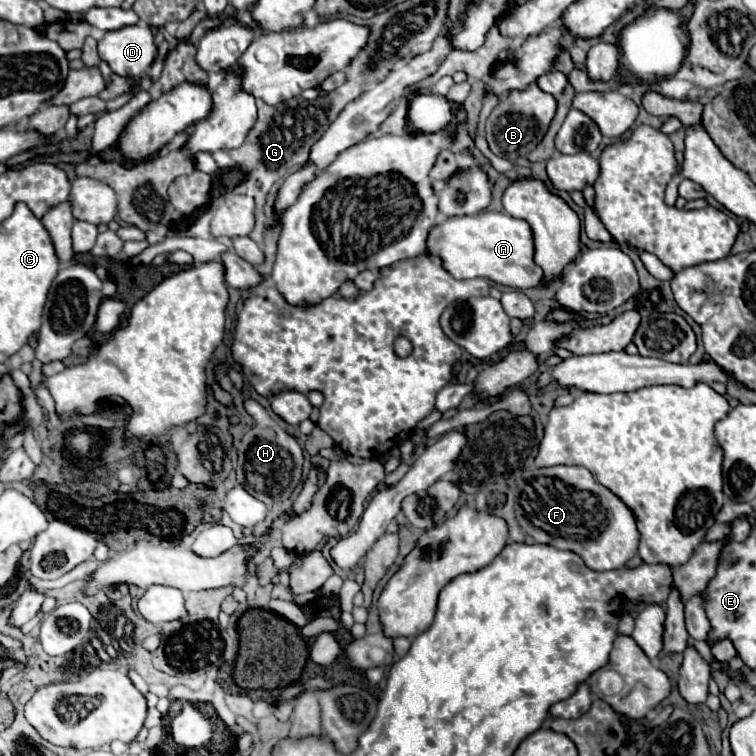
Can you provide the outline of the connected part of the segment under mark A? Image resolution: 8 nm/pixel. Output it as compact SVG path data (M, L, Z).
M483 211L479 215L467 217L449 217L443 223L435 225L427 239L427 249L443 259L443 267L455 279L473 279L487 277L493 283L507 285L513 289L531 289L547 287L543 269L535 265L535 245L533 233L527 221L515 219L499 211Z

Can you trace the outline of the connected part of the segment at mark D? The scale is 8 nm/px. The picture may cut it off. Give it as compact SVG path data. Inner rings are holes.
M129 25L117 31L107 31L99 43L99 55L109 63L111 71L123 77L145 75L159 49L149 25Z

